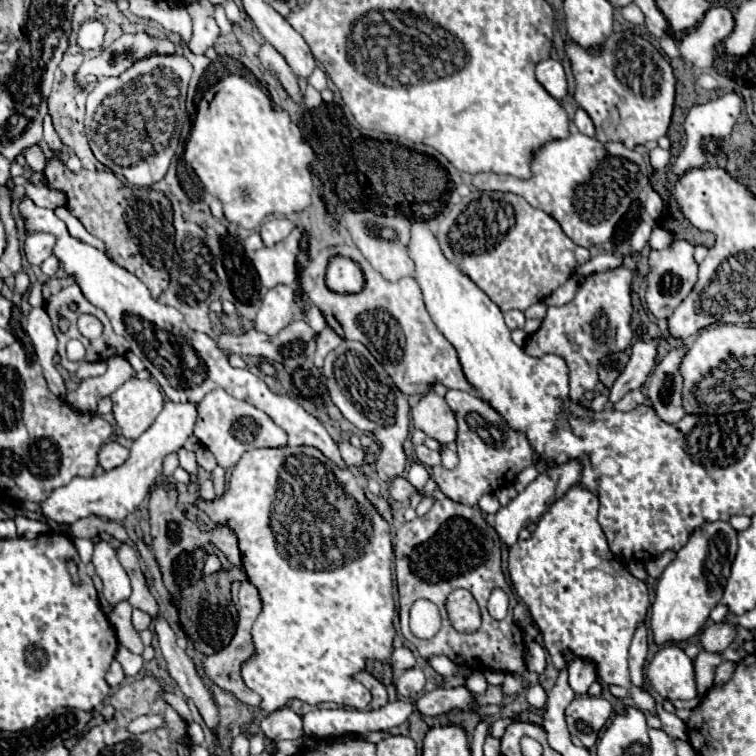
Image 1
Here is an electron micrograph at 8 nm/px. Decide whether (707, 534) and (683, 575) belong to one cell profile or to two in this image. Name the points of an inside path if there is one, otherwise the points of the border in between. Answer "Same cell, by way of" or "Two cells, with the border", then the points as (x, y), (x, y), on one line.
Same cell, by way of (692, 554)

